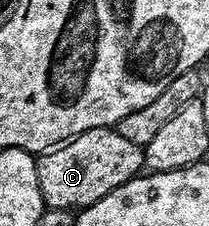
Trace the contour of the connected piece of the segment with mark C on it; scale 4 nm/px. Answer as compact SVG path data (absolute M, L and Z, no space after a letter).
M115 127L86 130L86 134L76 136L66 144L39 153L36 160L38 186L49 209L89 208L98 202L98 198L110 194L110 190L141 175L143 168L143 147L122 138Z

